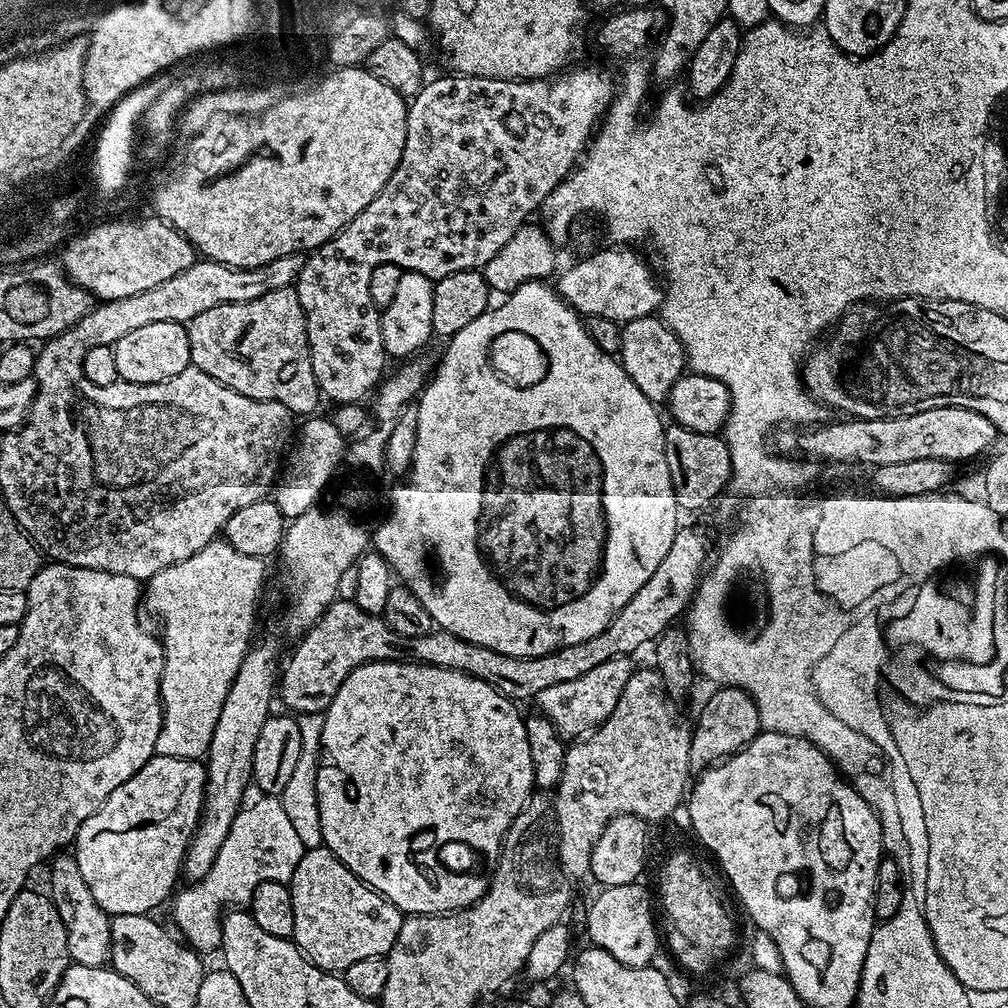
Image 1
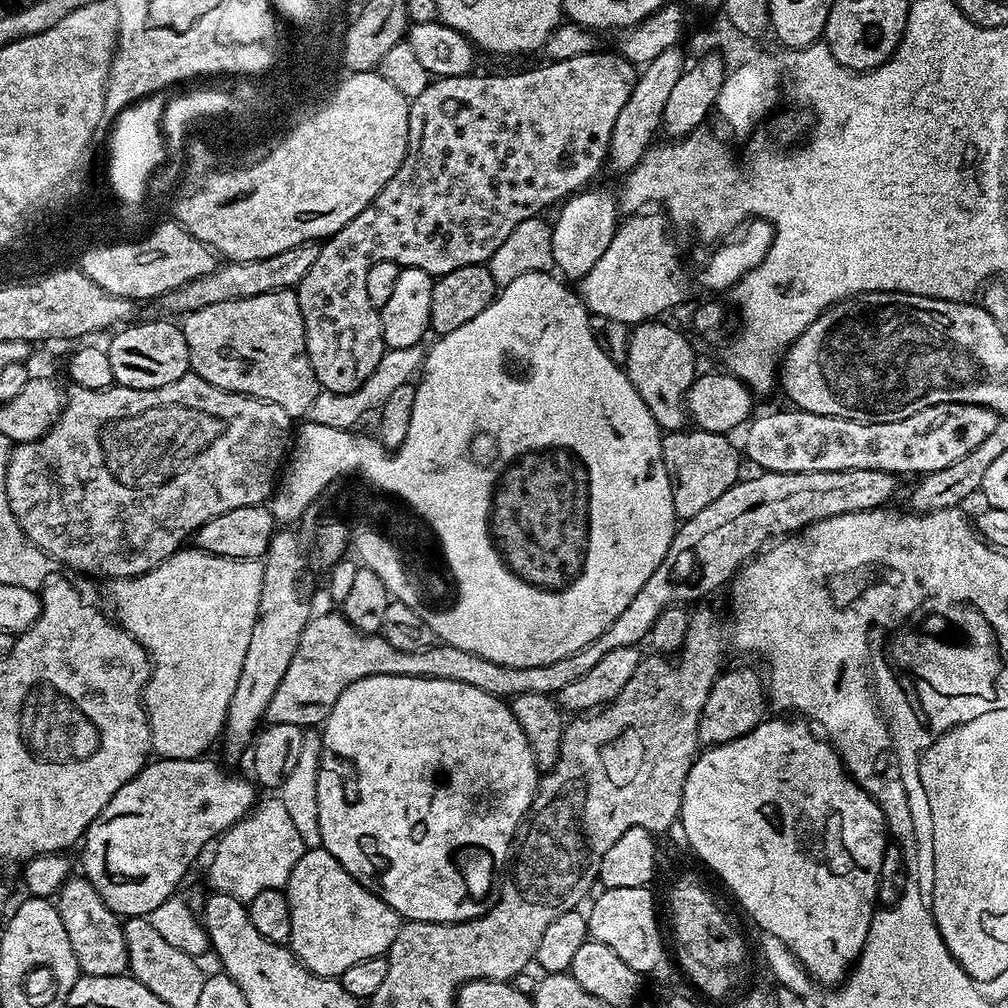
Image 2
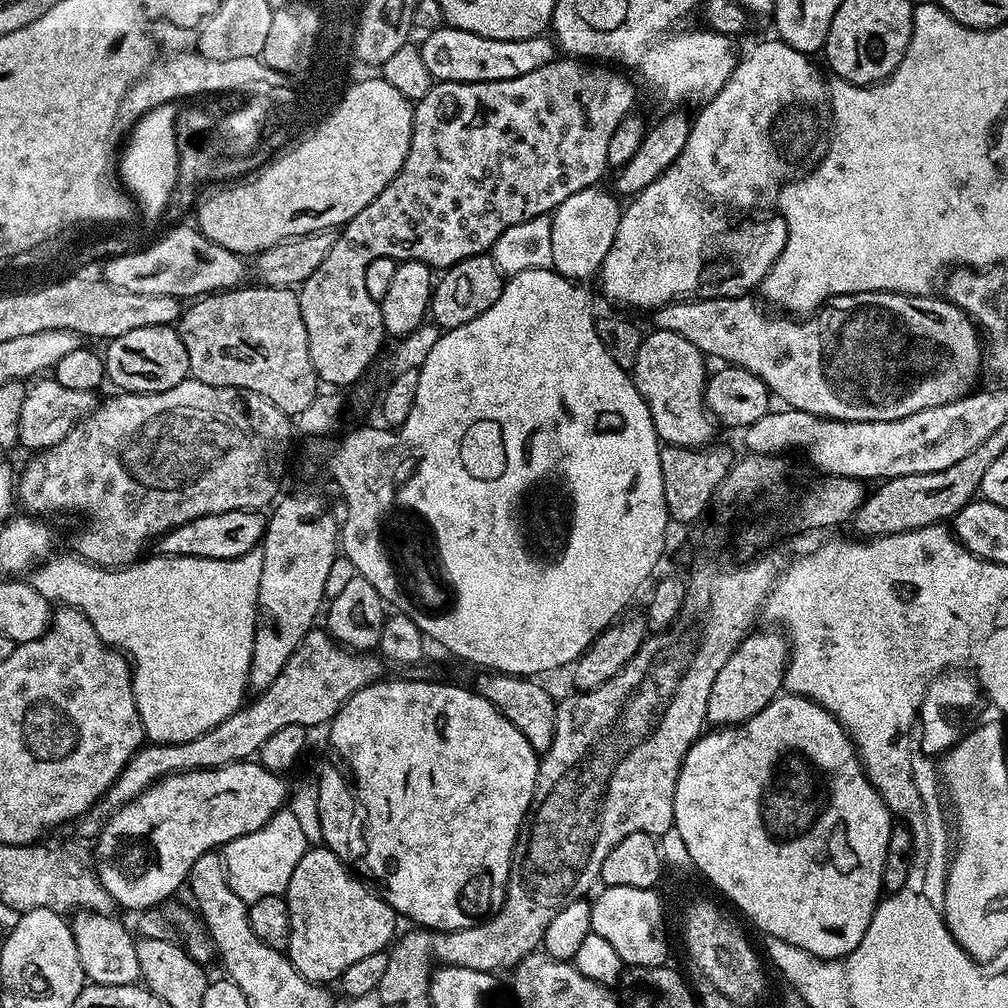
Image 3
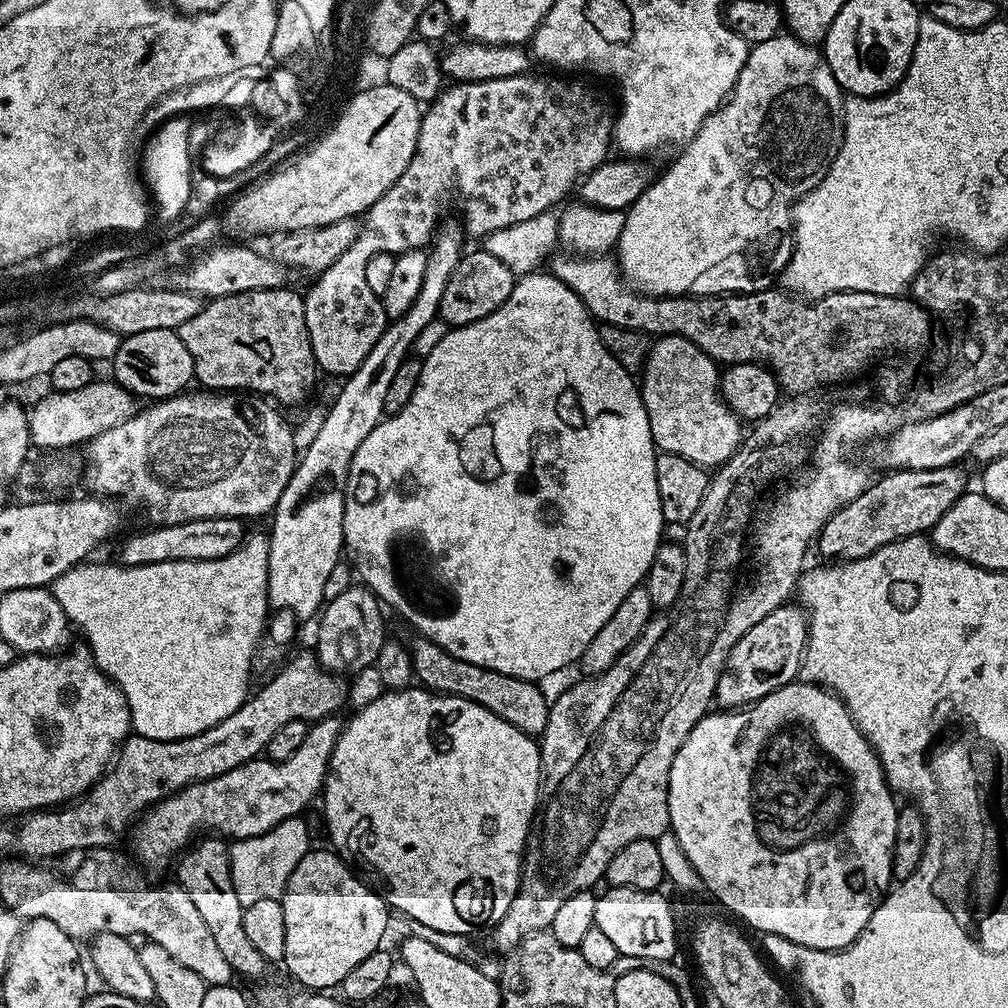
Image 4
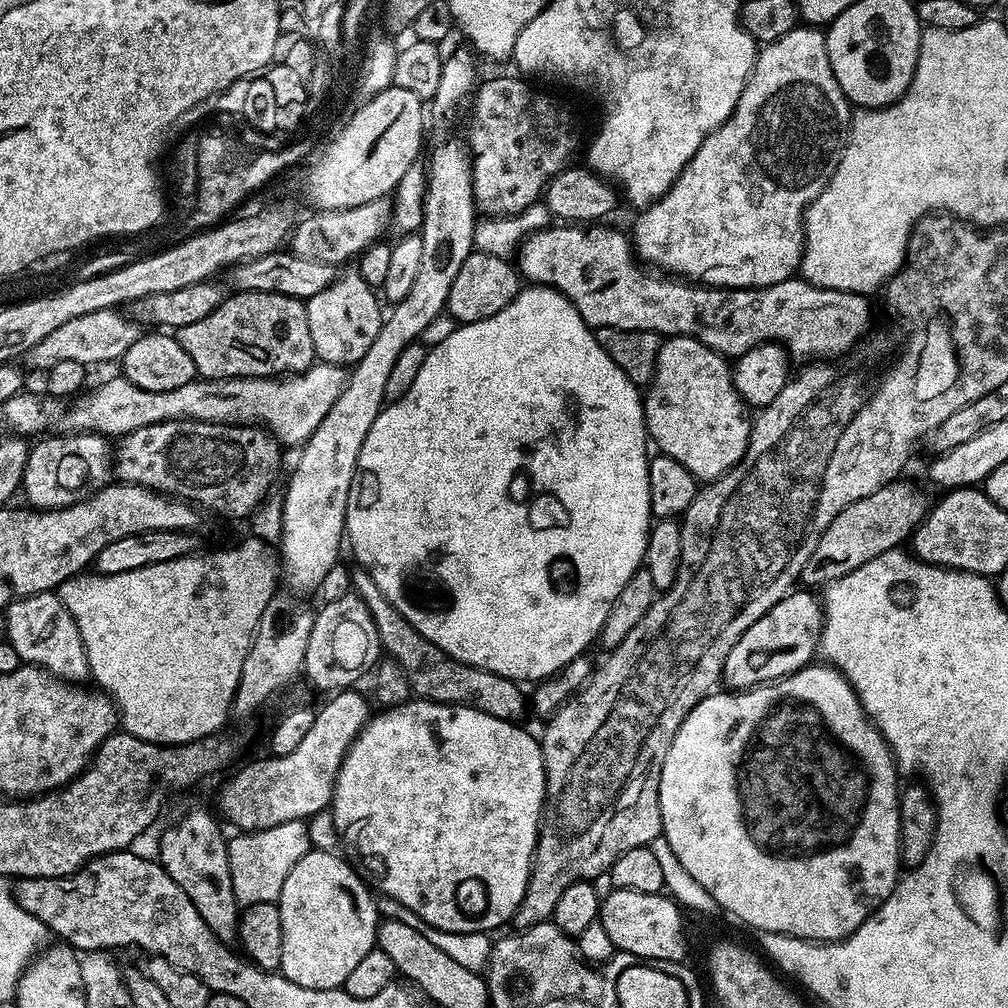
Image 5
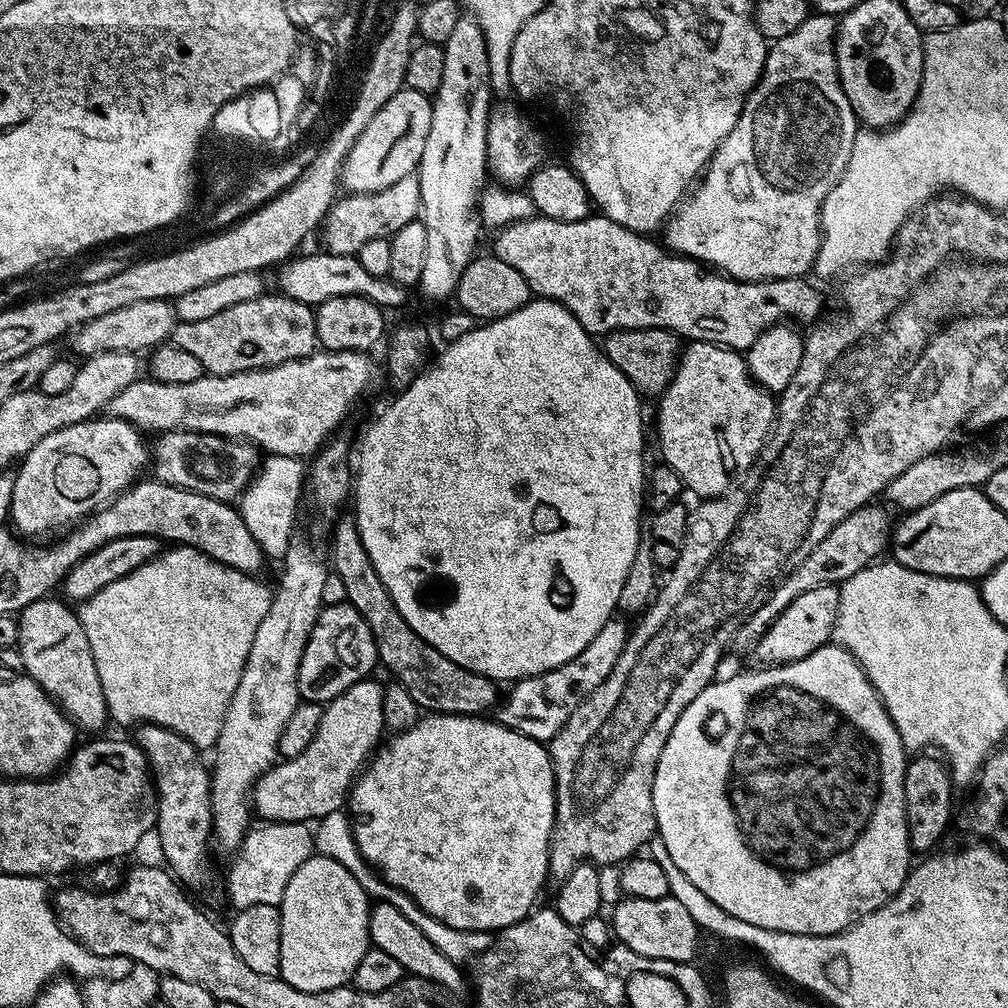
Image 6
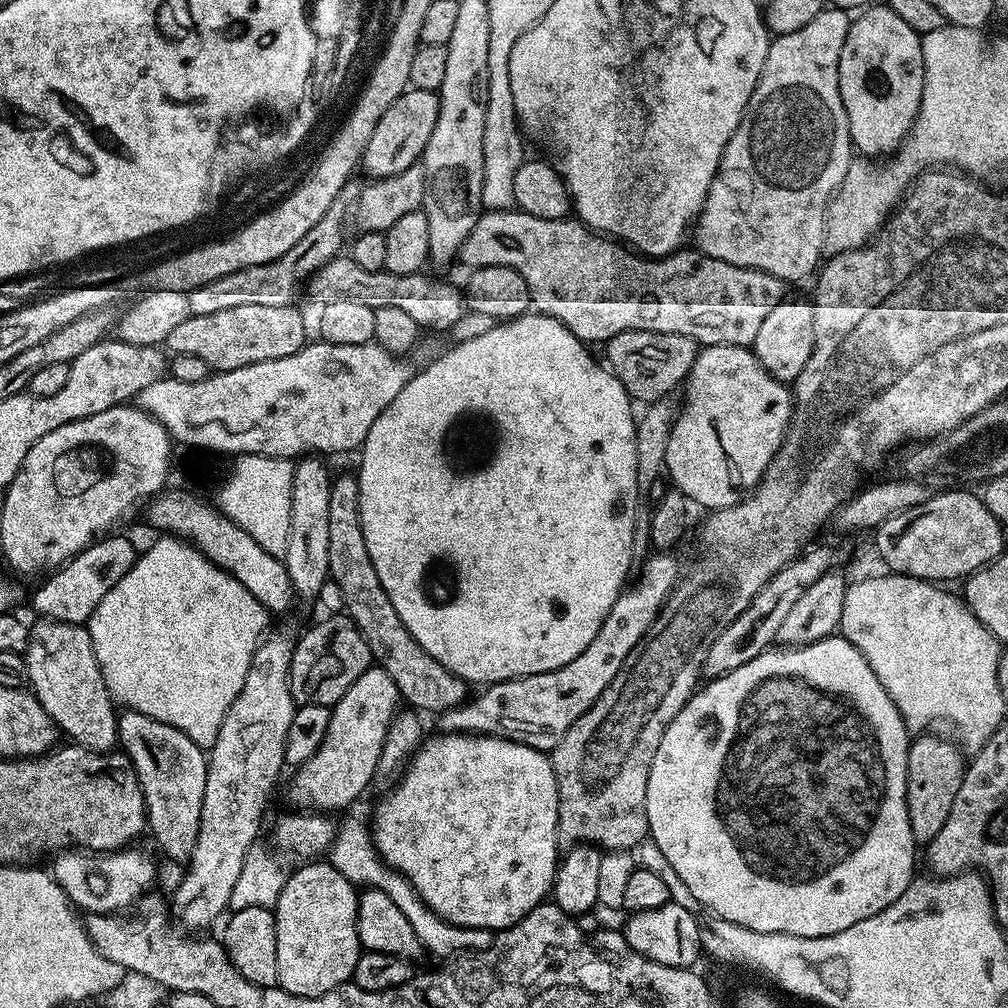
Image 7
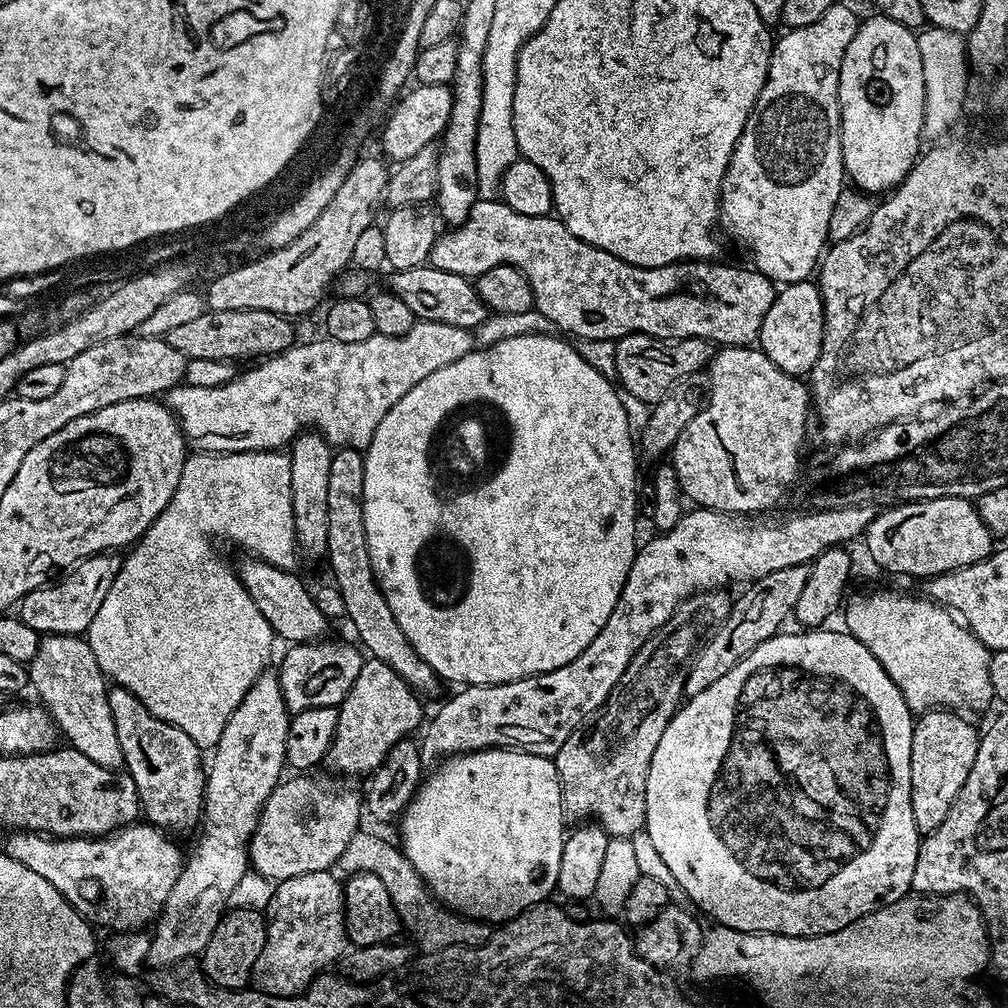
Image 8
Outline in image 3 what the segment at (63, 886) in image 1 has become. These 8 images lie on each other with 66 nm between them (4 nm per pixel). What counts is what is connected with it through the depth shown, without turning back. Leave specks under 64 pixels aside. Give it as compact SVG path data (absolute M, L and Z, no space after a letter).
M80 910L71 917L74 946L78 946L78 962L85 977L91 983L106 986L126 986L140 980L138 966L137 937L130 931L129 925L120 920L111 920L108 912L90 912Z

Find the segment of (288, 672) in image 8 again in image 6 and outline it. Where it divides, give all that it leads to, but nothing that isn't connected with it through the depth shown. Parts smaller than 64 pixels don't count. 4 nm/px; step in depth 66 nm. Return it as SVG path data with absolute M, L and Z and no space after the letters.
M350 603L325 606L320 609L318 618L310 630L310 638L306 642L306 650L302 650L302 660L298 666L298 690L301 701L327 705L328 701L338 698L350 686L365 679L372 667L377 667L378 659L374 638L370 634L370 626L366 626L366 618L354 610Z

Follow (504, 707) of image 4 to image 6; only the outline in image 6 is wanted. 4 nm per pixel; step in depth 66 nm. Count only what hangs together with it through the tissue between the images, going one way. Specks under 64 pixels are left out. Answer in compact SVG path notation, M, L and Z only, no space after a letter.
M341 515L335 521L337 524L332 528L330 568L339 578L342 578L347 603L352 604L354 610L362 614L362 618L366 618L366 626L370 626L370 634L374 638L379 663L382 666L384 664L395 675L393 676L395 683L401 684L406 694L410 694L410 698L414 698L416 705L425 713L445 712L455 716L478 716L487 713L487 708L495 709L498 704L497 681L486 678L482 674L474 674L474 670L466 670L458 666L458 662L450 662L446 654L438 654L438 650L434 650L430 642L426 642L408 625L406 618L398 614L398 606L394 606L394 598L390 598L386 586L382 586L382 578L378 578L378 570L374 570L374 562L370 562L370 554L366 554L366 546L362 546L362 534L358 530L355 519L351 515L343 516Z

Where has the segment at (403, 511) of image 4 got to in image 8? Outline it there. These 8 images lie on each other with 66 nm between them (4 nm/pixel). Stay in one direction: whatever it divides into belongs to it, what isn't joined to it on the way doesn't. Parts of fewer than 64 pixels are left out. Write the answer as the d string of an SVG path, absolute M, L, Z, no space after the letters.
M528 333L520 337L506 338L498 341L496 345L477 347L467 352L458 362L450 362L450 366L442 366L442 370L434 370L427 378L422 378L414 390L410 390L400 399L397 404L388 411L386 418L378 422L378 430L374 430L374 438L370 446L364 452L364 465L366 466L366 486L364 487L364 521L366 522L366 546L370 550L370 562L376 575L376 583L380 586L380 593L386 598L390 610L394 610L394 618L398 626L402 626L402 634L418 650L418 658L426 662L440 676L441 681L448 680L452 686L467 686L469 684L505 684L521 680L527 676L537 676L550 670L558 670L558 666L566 666L566 662L574 662L602 626L606 626L606 618L610 618L610 610L614 610L614 602L618 602L618 594L622 594L622 586L626 580L626 574L630 574L630 566L636 557L638 547L634 538L634 522L638 515L636 509L636 456L638 448L634 443L634 428L628 425L628 412L620 401L621 393L617 385L611 379L603 376L594 366L586 362L580 351L568 345L567 339L556 334Z

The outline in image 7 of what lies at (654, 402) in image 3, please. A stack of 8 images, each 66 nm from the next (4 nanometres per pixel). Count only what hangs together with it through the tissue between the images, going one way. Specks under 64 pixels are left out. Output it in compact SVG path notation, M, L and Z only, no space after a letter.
M705 344L696 353L683 392L682 407L676 413L672 433L666 442L664 466L667 479L672 479L671 487L677 488L693 505L701 504L704 510L734 506L760 483L782 446L788 423L792 421L792 389L764 369L751 347Z

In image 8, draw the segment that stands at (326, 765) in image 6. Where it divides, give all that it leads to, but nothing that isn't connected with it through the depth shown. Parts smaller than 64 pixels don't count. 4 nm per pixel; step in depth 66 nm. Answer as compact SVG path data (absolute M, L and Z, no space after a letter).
M365 659L362 670L358 670L358 678L354 678L354 686L350 686L346 698L338 706L338 730L327 759L327 763L332 764L331 771L344 778L367 777L375 772L398 741L412 734L416 727L421 727L425 716L420 703L422 700L418 693L402 682L386 662Z

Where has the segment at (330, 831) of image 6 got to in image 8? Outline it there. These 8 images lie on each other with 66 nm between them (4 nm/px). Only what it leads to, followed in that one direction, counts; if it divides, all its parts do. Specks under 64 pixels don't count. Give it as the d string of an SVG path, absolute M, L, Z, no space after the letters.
M361 830L353 834L346 850L342 850L342 858L338 865L344 874L353 872L369 872L375 874L390 893L390 902L394 902L394 910L398 910L403 927L408 928L424 944L432 948L455 950L461 946L476 948L485 944L492 937L493 925L482 920L469 920L451 908L445 908L424 884L424 879L410 866L408 859L395 843L383 840L372 832Z

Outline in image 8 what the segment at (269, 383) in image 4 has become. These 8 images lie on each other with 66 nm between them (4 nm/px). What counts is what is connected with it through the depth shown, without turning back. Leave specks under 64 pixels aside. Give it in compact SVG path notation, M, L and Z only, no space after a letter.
M226 310L225 312L204 311L199 318L193 318L187 326L170 330L166 337L168 344L174 346L188 360L206 358L207 360L231 360L240 362L243 356L267 358L277 356L292 347L293 321L287 316L279 316L266 310Z

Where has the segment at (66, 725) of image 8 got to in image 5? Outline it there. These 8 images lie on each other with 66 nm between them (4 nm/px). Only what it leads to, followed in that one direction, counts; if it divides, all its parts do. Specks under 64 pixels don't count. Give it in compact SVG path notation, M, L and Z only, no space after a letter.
M55 591L13 600L4 610L4 619L7 622L7 641L14 646L23 663L44 668L68 683L80 684L89 677L89 662L85 657L81 632Z

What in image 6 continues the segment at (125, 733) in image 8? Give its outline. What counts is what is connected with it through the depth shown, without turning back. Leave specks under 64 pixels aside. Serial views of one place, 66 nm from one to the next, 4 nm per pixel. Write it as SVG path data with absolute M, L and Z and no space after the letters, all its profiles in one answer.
M140 724L139 727L135 729L136 736L134 735L134 742L141 750L144 751L144 757L148 759L148 763L152 769L152 778L156 785L156 826L154 829L154 836L157 836L160 839L160 852L164 855L163 863L166 865L167 871L171 872L173 877L185 889L191 890L193 888L194 891L200 892L203 888L208 888L212 883L216 880L216 872L212 869L212 860L208 857L208 844L213 843L212 838L212 778L209 772L209 769L206 767L206 764L203 764L200 761L201 753L191 744L186 738L182 738L182 734L178 734L174 730L170 730L169 728L163 728L162 726L158 726L157 724Z

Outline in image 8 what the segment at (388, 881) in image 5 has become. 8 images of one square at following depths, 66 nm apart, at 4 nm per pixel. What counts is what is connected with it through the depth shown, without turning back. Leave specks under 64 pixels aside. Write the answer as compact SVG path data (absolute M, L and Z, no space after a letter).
M483 748L477 752L461 752L458 756L449 756L443 762L437 763L432 771L423 777L420 787L412 795L412 801L405 806L404 813L398 818L398 825L400 824L398 847L410 862L410 866L418 870L418 874L424 879L424 884L432 895L445 908L451 908L453 912L459 912L469 920L482 920L493 926L499 926L506 920L520 916L535 904L545 903L551 897L548 895L557 891L558 870L562 866L562 846L566 835L564 799L555 759L522 752L518 748Z

